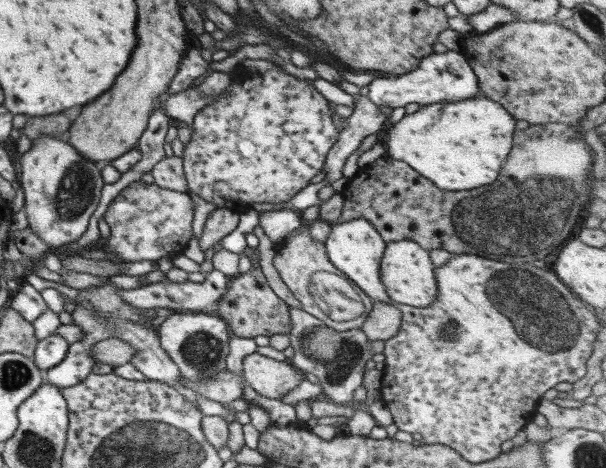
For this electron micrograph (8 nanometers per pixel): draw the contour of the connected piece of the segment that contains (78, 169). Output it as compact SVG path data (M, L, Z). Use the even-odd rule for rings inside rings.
M41 134L19 158L19 186L23 191L28 226L53 250L81 237L100 200L103 179L95 162L84 158L64 139Z

